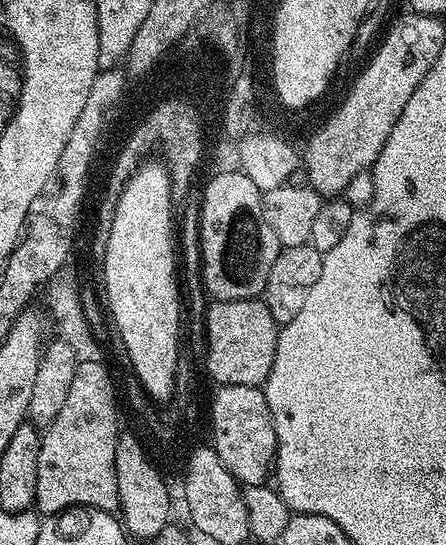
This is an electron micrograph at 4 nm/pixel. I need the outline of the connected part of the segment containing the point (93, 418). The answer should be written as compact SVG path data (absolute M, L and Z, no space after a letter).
M96 359L77 362L74 381L70 393L58 412L58 417L49 427L43 428L38 449L38 489L36 490L35 510L41 516L56 515L67 507L93 507L99 511L113 513L120 510L118 497L118 473L114 469L116 443L120 440L122 428L116 416L118 410L117 386L111 370L103 367Z

